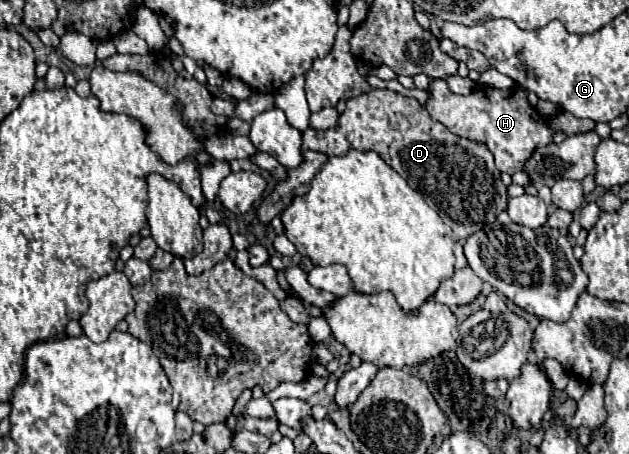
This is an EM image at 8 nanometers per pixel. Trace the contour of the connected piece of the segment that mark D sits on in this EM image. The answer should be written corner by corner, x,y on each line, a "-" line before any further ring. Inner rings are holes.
373,89
369,93
348,99
337,126
326,131
306,129
302,133
302,149
342,156
348,149
374,151
398,171
398,175
418,191
426,203
452,227
454,239
464,241
472,233
494,223
496,215
508,207
508,193
496,171
494,155
484,147
458,135
452,135
442,123
432,121
428,111
414,99
390,89
-
478,167
478,199
474,197
474,169

